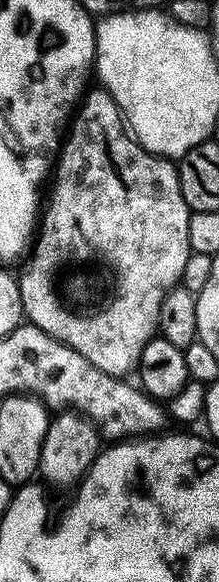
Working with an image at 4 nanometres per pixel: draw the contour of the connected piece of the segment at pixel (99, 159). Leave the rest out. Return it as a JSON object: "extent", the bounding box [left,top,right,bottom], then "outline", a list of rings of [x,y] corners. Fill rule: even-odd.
{"extent":[17,87,191,378],"outline":[[[91,87],[81,97],[76,111],[73,113],[72,123],[69,125],[69,128],[71,127],[70,133],[68,133],[68,128],[64,139],[61,141],[60,151],[56,156],[56,167],[52,172],[54,185],[50,188],[50,201],[47,202],[46,209],[44,207],[41,209],[40,223],[37,225],[36,235],[33,237],[32,247],[28,252],[30,261],[23,266],[22,276],[20,272],[17,281],[22,299],[22,311],[29,323],[35,324],[52,338],[64,341],[72,350],[84,354],[84,358],[88,358],[88,362],[92,362],[92,366],[122,378],[127,375],[125,372],[133,373],[137,369],[142,359],[144,346],[148,341],[155,339],[158,332],[158,319],[160,318],[160,302],[164,302],[167,291],[175,287],[184,274],[184,266],[191,254],[190,243],[188,242],[188,218],[191,211],[184,202],[184,194],[180,190],[177,167],[167,157],[153,156],[151,152],[147,152],[128,131],[124,117],[118,111],[118,103],[111,98],[105,87],[97,87],[94,89]],[[66,252],[74,252],[74,265],[67,272]]]}

